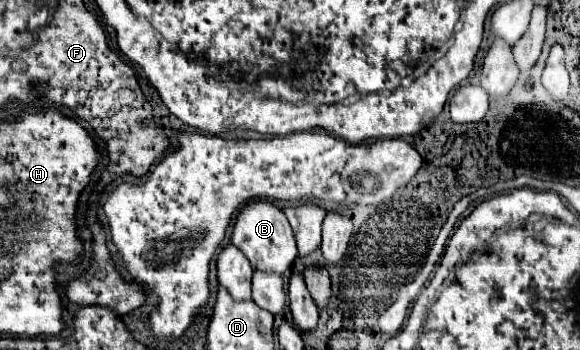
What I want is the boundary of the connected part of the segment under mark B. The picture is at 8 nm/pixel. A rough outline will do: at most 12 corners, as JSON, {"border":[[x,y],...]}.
{"border":[[264,200],[240,210],[232,242],[252,268],[284,274],[294,232]]}

